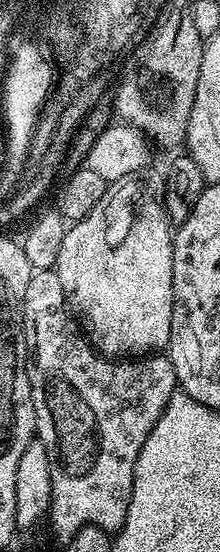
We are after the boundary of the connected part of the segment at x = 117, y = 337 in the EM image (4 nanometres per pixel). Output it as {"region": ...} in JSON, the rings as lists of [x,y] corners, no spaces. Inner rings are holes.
{"region":[[[155,165],[148,166],[146,169],[138,171],[135,175],[122,180],[102,203],[97,204],[93,209],[93,213],[89,213],[84,219],[74,220],[65,233],[65,241],[61,245],[59,260],[56,261],[53,270],[61,277],[61,289],[66,295],[66,303],[76,315],[80,328],[84,335],[87,336],[88,342],[99,354],[107,358],[143,357],[160,352],[170,344],[173,298],[173,224],[171,218],[167,215],[168,182],[168,176],[164,172],[162,175],[155,168]]]}

